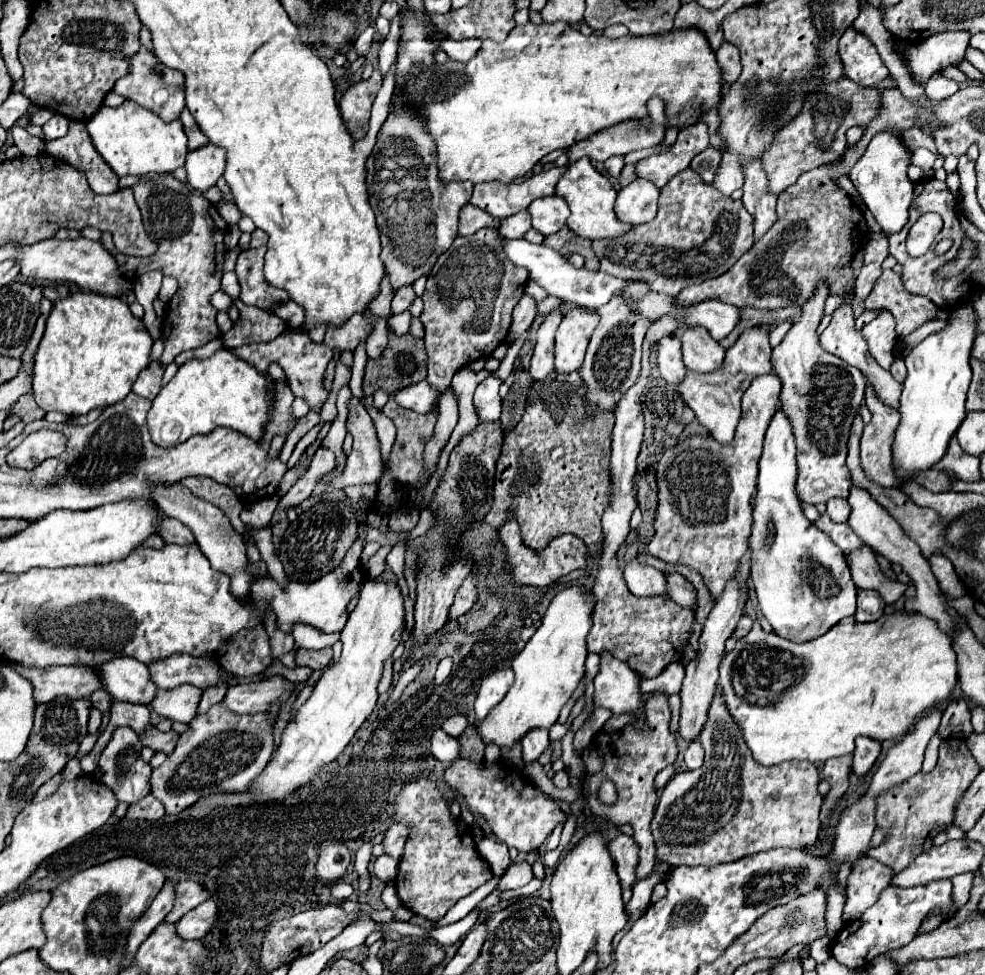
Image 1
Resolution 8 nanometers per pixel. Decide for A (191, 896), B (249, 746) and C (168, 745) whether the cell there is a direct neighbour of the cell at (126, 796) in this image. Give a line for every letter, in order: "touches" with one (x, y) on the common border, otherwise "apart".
A: apart
B: touches (149, 781)
C: touches (139, 740)

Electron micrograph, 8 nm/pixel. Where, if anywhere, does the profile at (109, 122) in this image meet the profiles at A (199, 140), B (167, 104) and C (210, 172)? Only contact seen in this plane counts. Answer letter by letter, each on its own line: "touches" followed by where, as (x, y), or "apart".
A: touches (185, 133)
B: touches (152, 111)
C: touches (185, 158)

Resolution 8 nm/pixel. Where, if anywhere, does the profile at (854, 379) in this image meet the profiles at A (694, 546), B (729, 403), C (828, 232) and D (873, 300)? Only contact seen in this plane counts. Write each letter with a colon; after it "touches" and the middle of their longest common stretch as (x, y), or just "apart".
A: touches (781, 387)
B: touches (771, 361)
C: touches (815, 288)
D: apart

